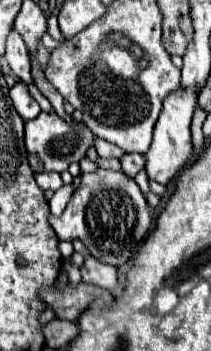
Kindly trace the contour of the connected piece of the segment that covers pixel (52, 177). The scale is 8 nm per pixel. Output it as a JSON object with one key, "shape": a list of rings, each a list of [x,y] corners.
{"shape":[[[35,173],[35,181],[41,189],[53,189],[53,191],[57,191],[63,185],[59,173]]]}

